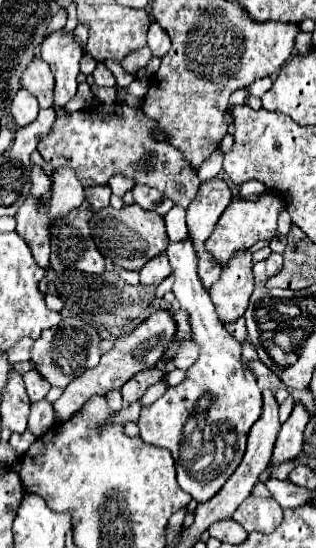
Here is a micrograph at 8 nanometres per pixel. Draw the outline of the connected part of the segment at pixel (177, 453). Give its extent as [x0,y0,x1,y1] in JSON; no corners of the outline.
[139,236,263,502]

